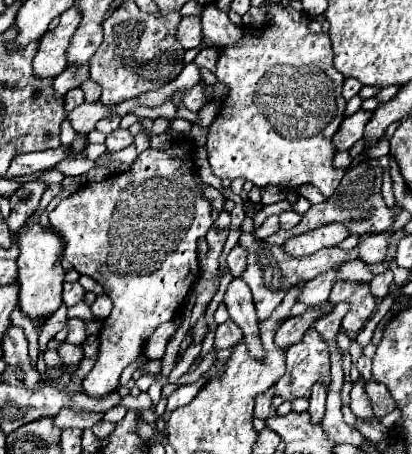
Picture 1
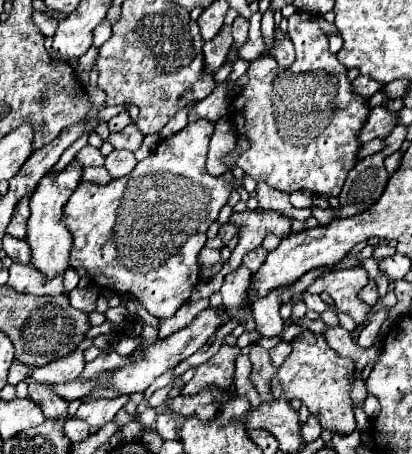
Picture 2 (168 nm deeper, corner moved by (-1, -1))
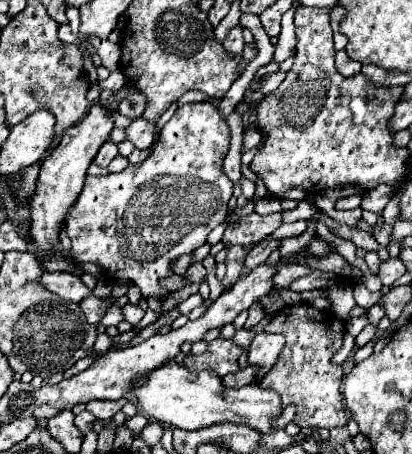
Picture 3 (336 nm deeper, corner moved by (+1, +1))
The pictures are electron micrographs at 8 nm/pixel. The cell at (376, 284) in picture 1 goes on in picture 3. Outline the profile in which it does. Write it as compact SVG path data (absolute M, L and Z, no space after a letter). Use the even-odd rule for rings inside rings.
M357 284L355 288L353 288L353 292L355 292L355 302L357 302L357 306L361 306L361 308L371 308L375 302L379 302L381 300L381 292L369 292L363 284Z

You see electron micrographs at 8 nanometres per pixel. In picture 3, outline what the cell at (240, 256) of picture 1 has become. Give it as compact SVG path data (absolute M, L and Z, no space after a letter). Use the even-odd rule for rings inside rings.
M263 240L263 242L259 242L259 244L247 254L247 258L245 258L245 266L247 266L247 268L255 268L255 266L259 266L261 262L265 262L265 260L269 258L269 254L271 254L277 246L279 246L277 240Z

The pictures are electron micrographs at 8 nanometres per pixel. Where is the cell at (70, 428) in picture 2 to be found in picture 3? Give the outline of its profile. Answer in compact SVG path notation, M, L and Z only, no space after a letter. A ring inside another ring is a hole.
M81 412L81 414L75 416L75 426L81 430L81 434L87 434L91 430L93 422L95 422L95 418L89 412Z

